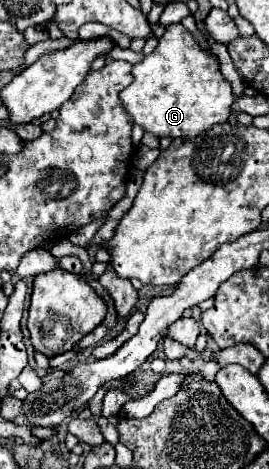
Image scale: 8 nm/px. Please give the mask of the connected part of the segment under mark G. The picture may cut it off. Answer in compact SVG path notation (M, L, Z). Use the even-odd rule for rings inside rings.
M181 23L169 25L157 49L133 65L133 83L119 93L119 99L131 121L157 139L197 137L213 125L225 123L235 101L231 83L221 75L217 61L195 43L193 35Z

